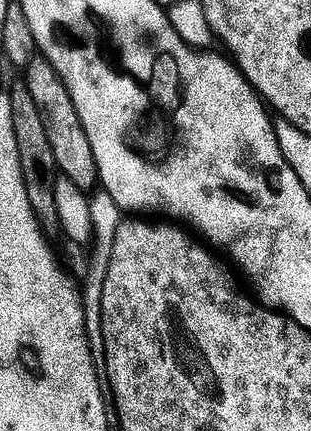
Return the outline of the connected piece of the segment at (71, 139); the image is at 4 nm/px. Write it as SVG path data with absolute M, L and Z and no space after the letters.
M36 56L23 71L22 81L26 88L30 88L30 96L34 96L34 104L42 116L42 125L46 127L50 148L54 151L57 171L74 184L78 184L82 191L92 192L92 189L97 189L100 169L94 160L94 148L90 148L90 136L86 136L86 128L82 128L78 108L74 108L74 100L70 100L70 92L62 76L54 72L54 68L45 58Z

